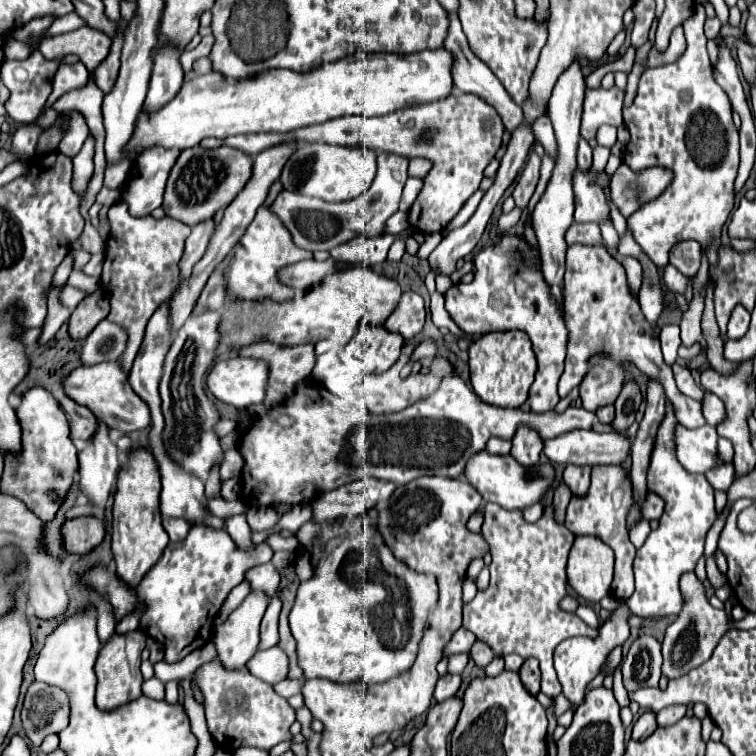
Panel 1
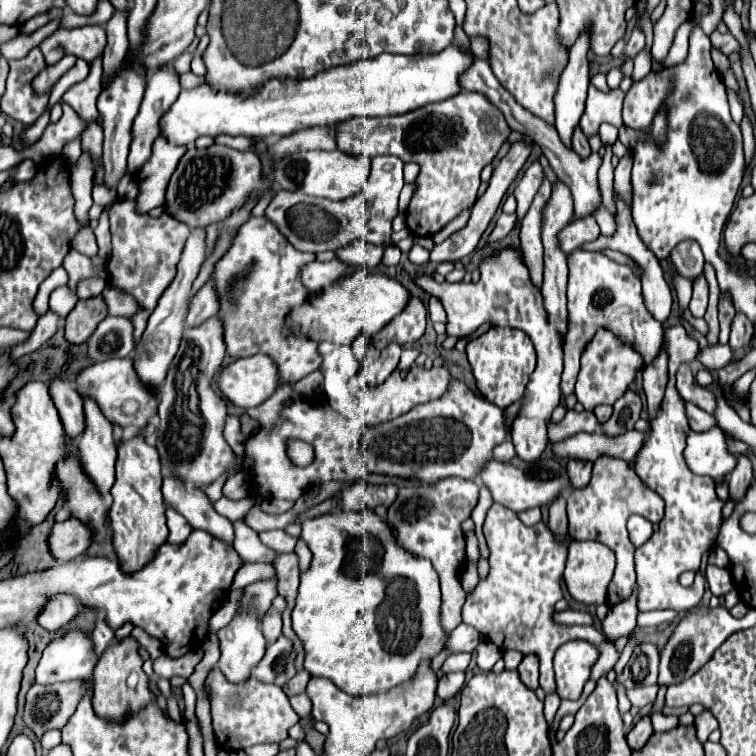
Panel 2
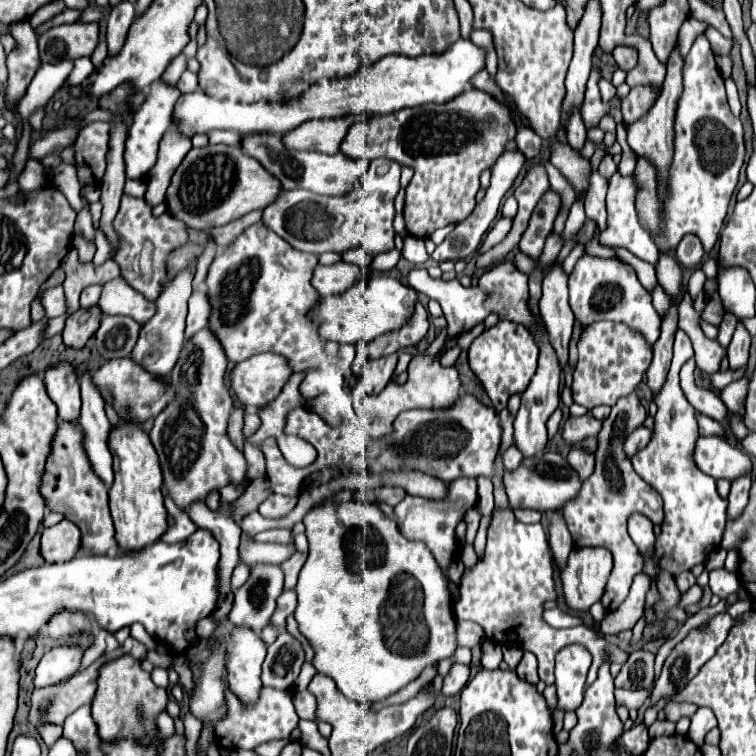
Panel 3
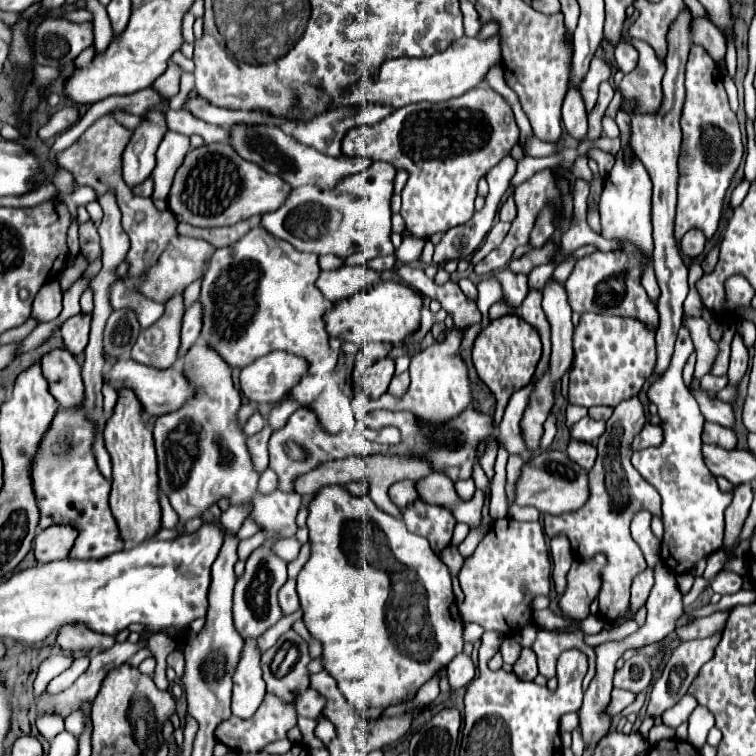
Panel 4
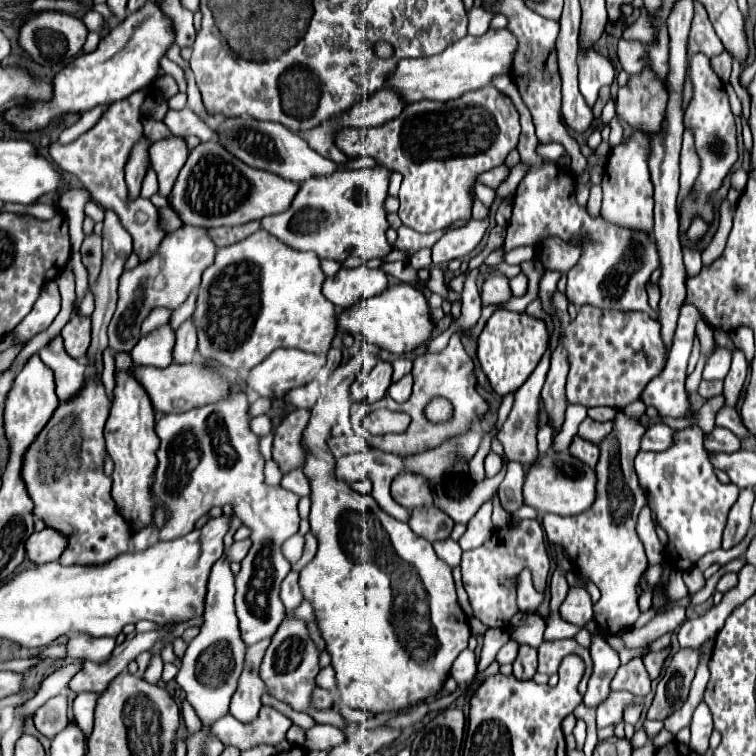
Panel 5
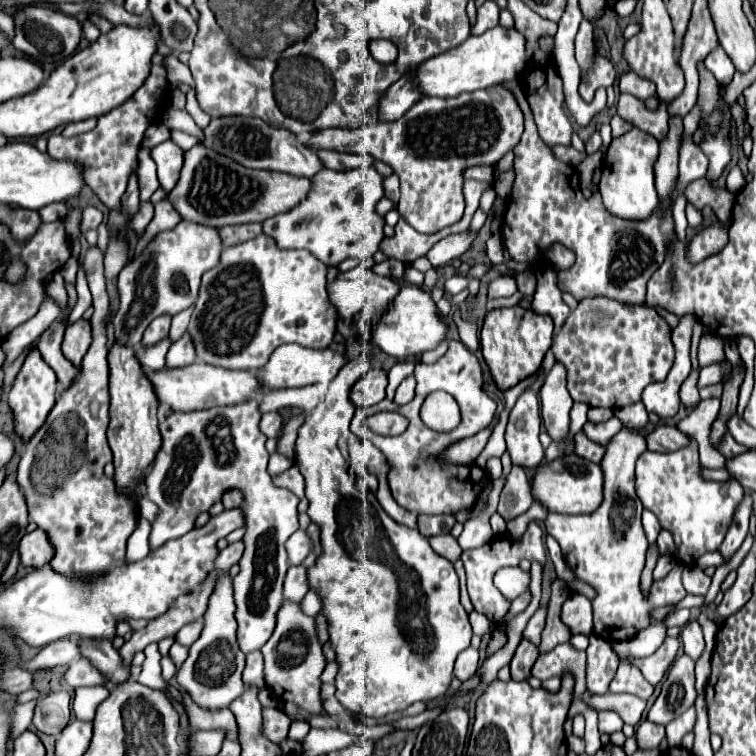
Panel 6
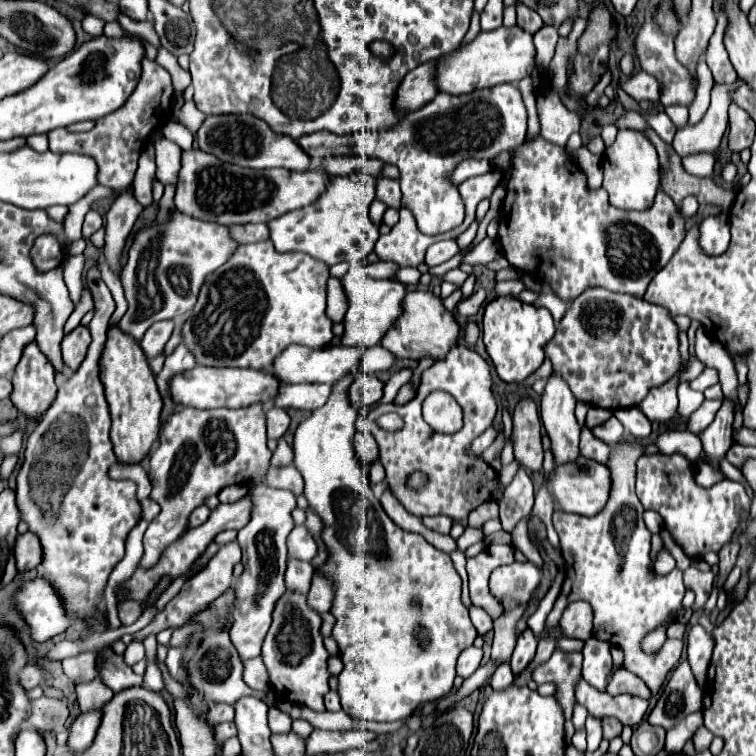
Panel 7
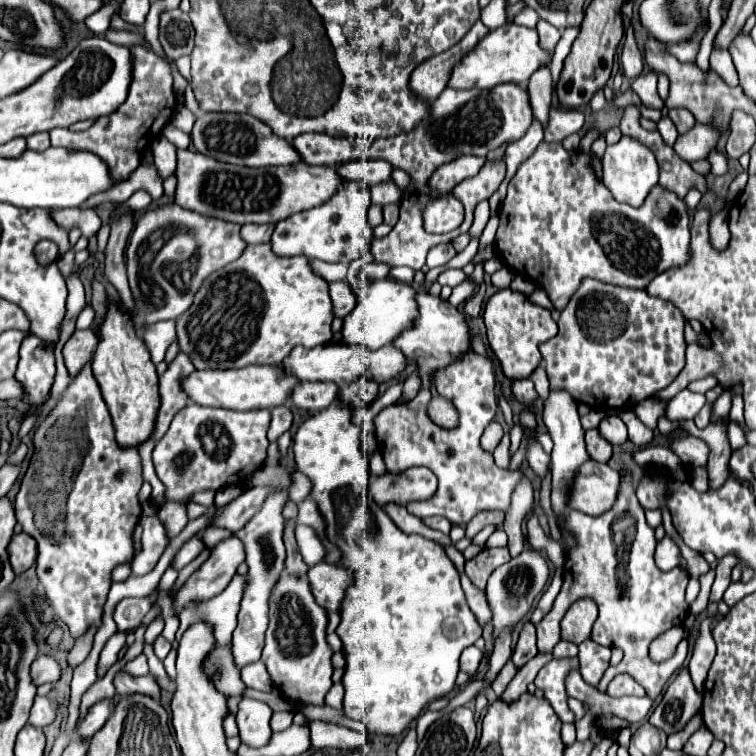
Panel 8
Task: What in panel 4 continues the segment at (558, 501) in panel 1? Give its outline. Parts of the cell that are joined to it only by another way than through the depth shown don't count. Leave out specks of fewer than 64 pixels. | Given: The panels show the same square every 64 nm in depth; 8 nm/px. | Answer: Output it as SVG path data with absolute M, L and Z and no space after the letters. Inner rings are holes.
M558 534L556 538L550 540L550 552L552 552L552 562L554 562L554 584L556 584L556 592L562 594L566 588L566 574L570 570L572 564L572 548L568 538L564 538L564 534Z

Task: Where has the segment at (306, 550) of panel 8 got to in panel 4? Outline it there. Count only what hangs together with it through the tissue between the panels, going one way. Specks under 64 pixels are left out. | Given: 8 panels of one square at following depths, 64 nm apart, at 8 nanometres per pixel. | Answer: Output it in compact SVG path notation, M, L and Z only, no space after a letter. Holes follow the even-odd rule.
M292 536L292 538L282 538L276 544L272 544L272 550L276 550L276 556L282 558L284 562L290 562L298 556L300 552L300 542Z

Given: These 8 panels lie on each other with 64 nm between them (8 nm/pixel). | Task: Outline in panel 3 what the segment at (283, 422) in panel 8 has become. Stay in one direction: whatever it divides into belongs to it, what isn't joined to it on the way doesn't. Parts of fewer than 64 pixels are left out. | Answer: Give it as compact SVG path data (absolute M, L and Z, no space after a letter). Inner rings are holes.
M248 408L244 414L244 436L250 438L260 428L260 418L256 414L256 408Z

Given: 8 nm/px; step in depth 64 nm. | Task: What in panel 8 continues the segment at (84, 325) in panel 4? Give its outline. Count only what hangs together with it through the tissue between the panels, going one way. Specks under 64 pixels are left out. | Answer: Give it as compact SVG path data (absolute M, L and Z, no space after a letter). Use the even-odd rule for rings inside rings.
M74 330L74 334L68 338L68 342L62 348L64 364L70 372L70 376L78 374L82 366L92 358L96 350L96 334L92 330Z

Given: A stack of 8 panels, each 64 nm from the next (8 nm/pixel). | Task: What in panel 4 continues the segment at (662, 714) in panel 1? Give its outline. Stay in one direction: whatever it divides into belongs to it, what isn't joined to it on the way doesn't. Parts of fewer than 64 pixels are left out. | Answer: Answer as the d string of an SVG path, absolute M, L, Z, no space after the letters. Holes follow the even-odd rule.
M658 724L658 726L652 726L650 728L650 734L648 734L650 746L654 746L656 742L660 742L664 738L674 738L674 728L670 728L666 724Z

